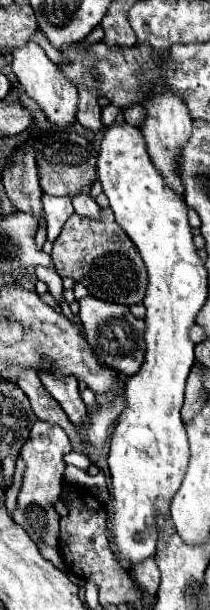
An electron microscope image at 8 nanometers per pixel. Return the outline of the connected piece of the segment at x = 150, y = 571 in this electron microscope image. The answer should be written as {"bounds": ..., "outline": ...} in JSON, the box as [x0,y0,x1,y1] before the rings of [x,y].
{"bounds":[134,554,160,594],"outline":[[[156,554],[142,560],[142,562],[138,562],[134,566],[134,580],[142,590],[146,590],[150,594],[156,594],[158,584],[160,584],[160,572],[158,572],[158,566],[156,566]]]}

